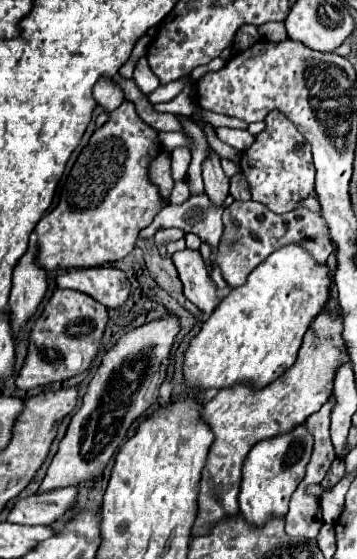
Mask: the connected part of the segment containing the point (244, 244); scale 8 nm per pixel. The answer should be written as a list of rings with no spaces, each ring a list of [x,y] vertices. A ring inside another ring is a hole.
[[[235,200],[231,206],[223,210],[223,226],[225,230],[215,260],[217,266],[221,268],[225,282],[231,288],[243,286],[247,274],[281,246],[289,246],[289,244],[303,246],[313,256],[313,260],[323,266],[327,264],[327,256],[333,250],[325,220],[321,218],[321,214],[311,212],[307,208],[295,208],[285,214],[273,214],[267,206],[261,206],[259,202]],[[229,242],[233,242],[233,246],[229,246]]]

